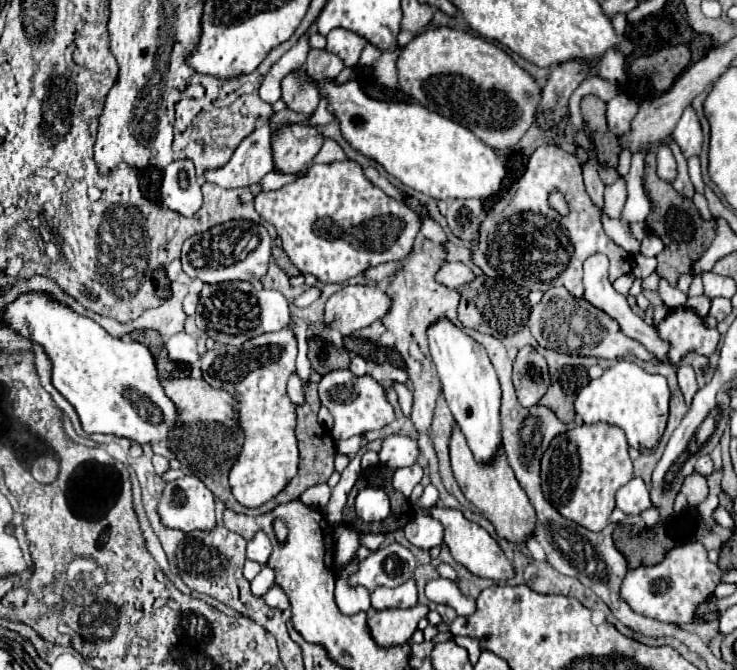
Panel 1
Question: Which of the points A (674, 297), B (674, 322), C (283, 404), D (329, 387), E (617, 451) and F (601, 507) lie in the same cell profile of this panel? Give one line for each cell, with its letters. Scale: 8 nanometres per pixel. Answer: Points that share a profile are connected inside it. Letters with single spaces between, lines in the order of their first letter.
A
B
C
D
E F

